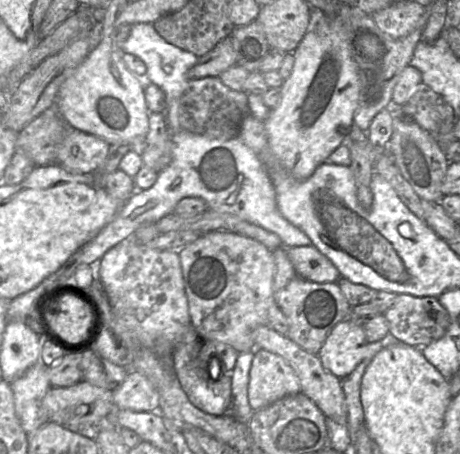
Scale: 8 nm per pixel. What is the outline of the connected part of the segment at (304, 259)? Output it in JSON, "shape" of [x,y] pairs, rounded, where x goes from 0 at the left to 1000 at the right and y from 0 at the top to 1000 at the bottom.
{"shape":[[[680,540],[622,546],[622,557],[643,601],[665,617],[709,623],[741,610],[730,586]]]}

